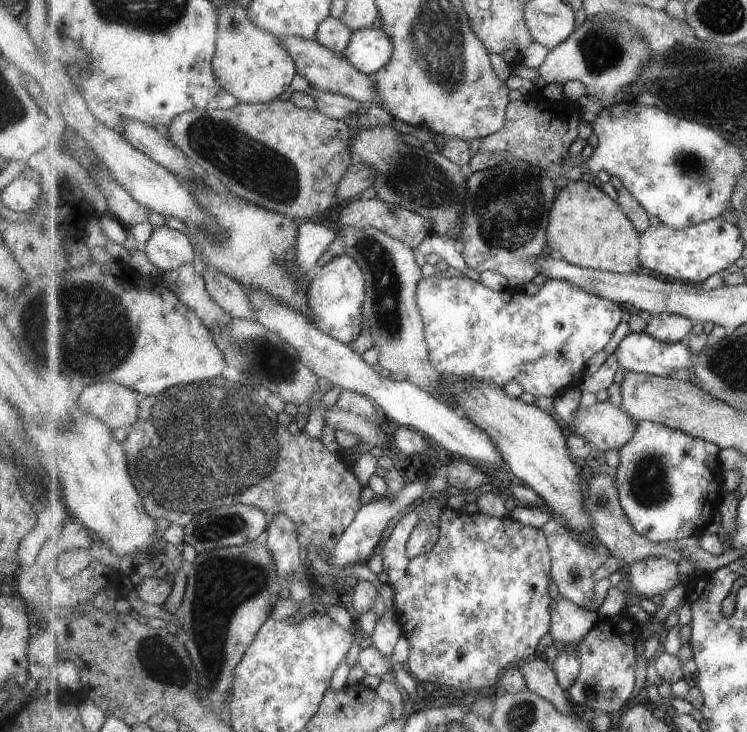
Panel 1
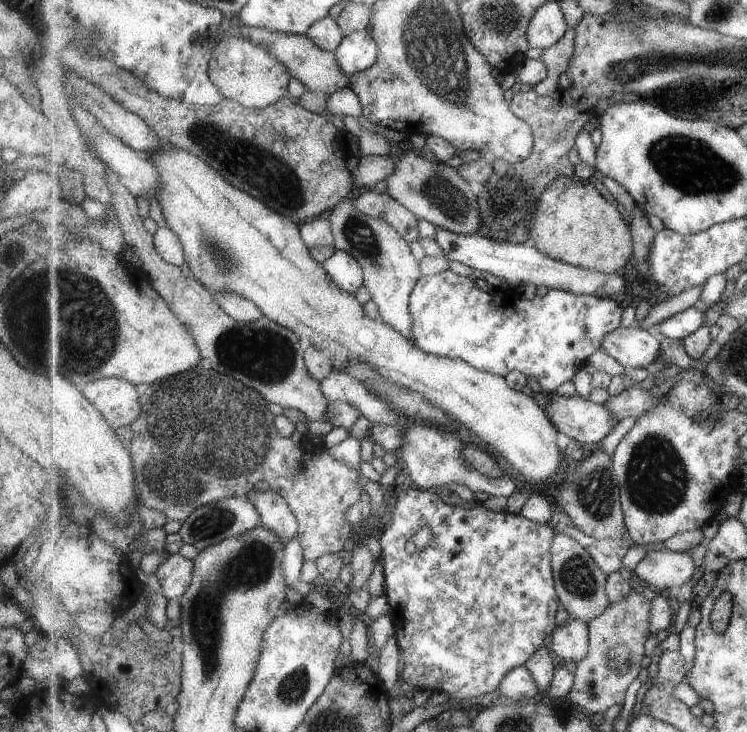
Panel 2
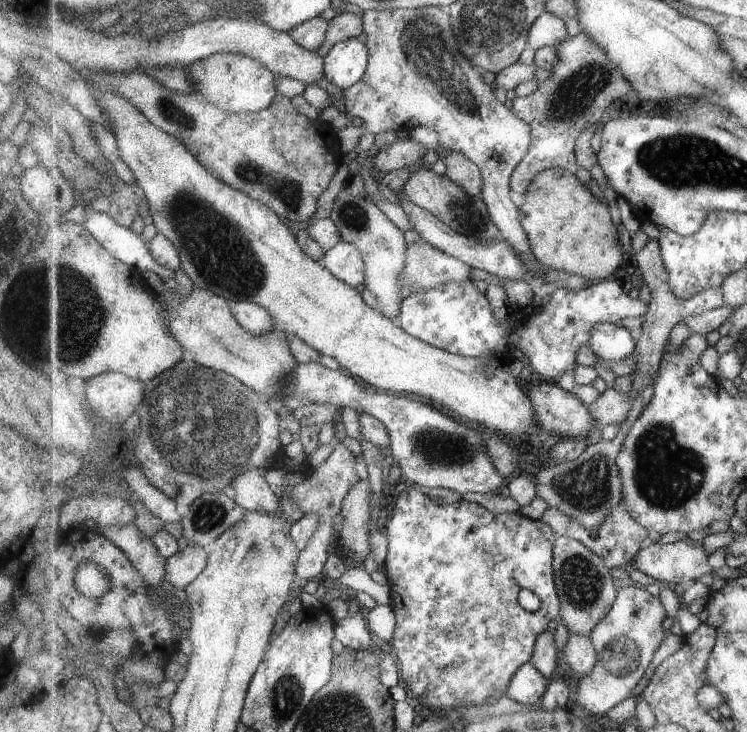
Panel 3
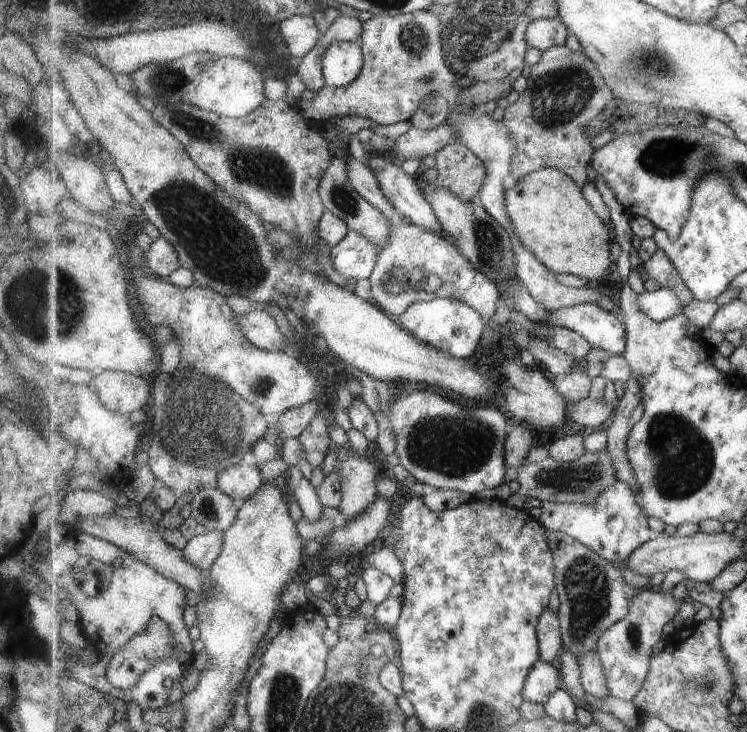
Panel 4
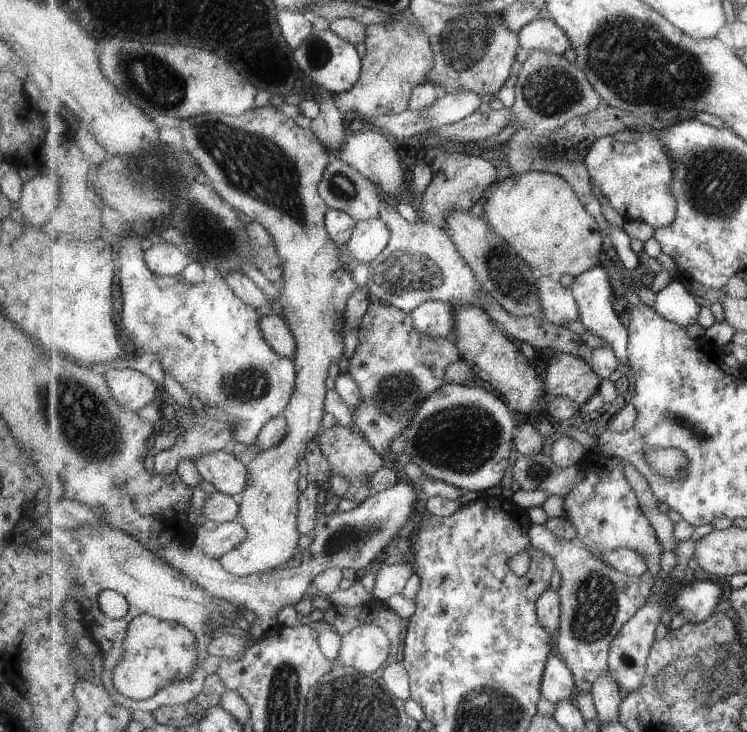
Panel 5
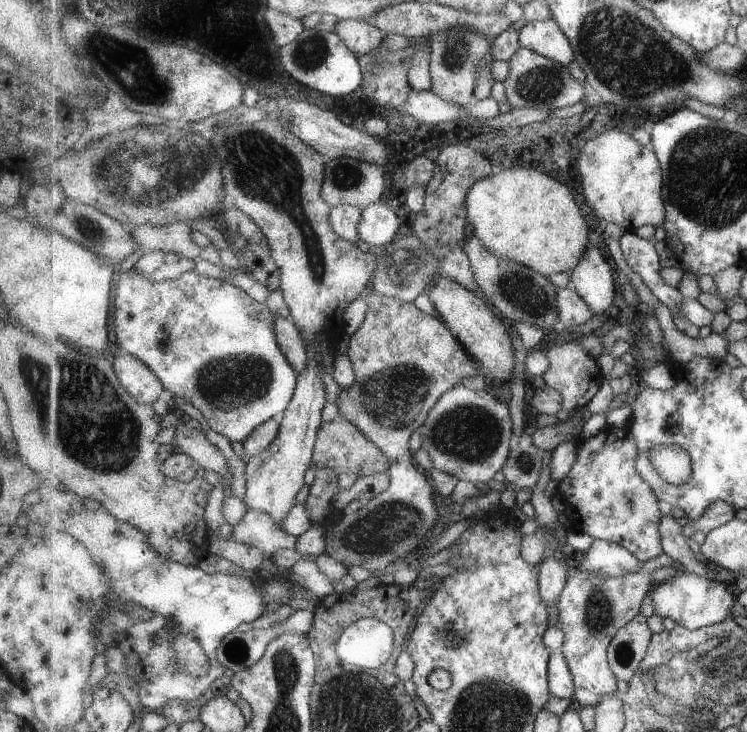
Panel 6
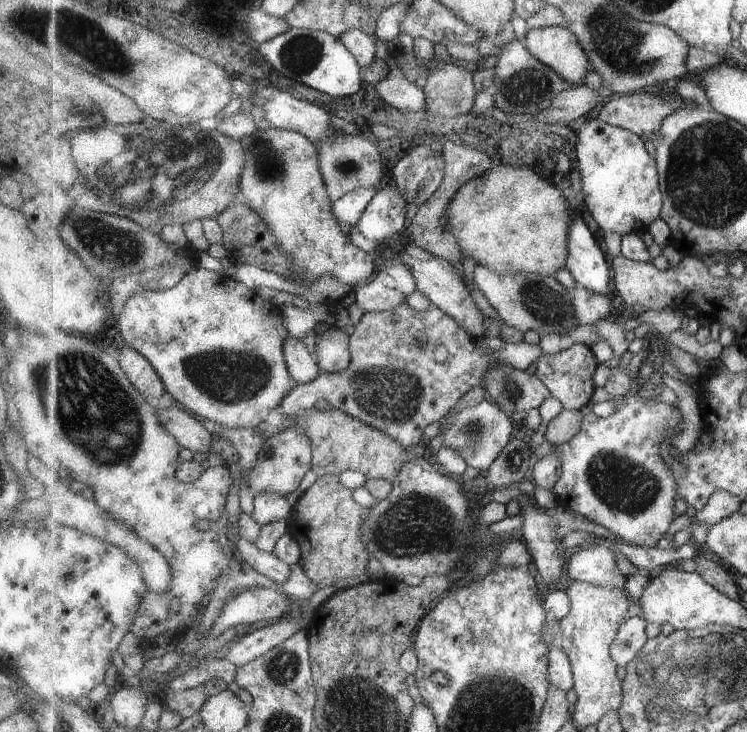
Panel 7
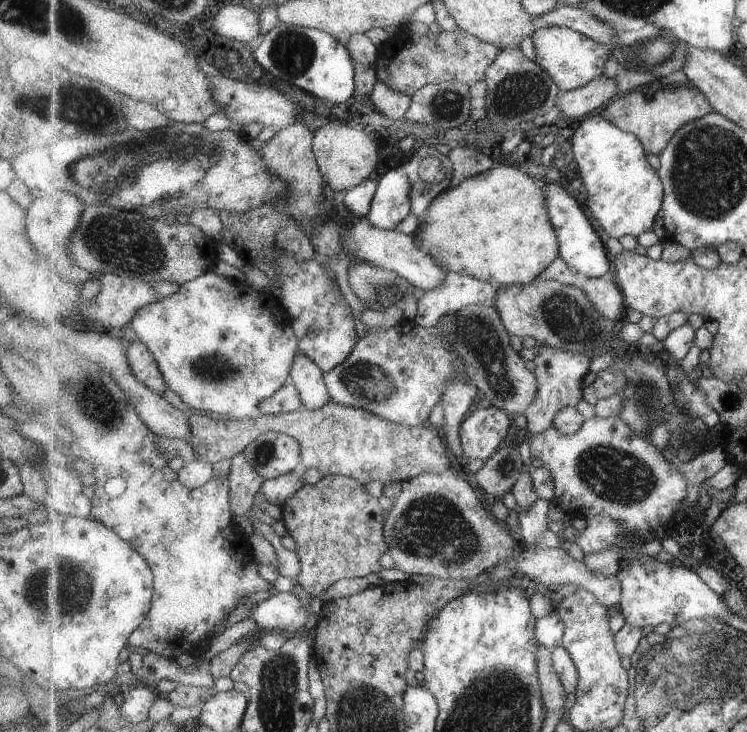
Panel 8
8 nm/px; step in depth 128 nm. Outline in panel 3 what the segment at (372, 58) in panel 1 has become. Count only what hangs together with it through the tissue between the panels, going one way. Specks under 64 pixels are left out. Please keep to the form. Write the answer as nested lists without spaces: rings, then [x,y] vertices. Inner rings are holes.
[[[349,38],[335,44],[325,59],[325,80],[345,90],[359,82],[368,70],[368,44]]]

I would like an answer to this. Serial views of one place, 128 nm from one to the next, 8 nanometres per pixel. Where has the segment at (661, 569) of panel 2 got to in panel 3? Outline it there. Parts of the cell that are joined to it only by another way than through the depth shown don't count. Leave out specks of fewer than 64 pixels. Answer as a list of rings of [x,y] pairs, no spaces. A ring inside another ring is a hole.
[[[690,538],[679,540],[675,543],[662,543],[660,541],[650,542],[639,551],[636,556],[636,568],[646,575],[654,578],[661,586],[665,583],[676,584],[677,587],[686,581],[703,580],[713,576],[715,568],[711,568],[707,563],[711,553],[707,552],[702,542],[693,541]]]

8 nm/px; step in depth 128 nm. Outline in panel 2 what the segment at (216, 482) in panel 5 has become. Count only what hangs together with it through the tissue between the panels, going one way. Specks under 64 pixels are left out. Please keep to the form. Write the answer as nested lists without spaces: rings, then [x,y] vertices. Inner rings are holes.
[[[262,487],[251,490],[245,496],[258,508],[257,512],[261,515],[263,525],[277,532],[281,540],[285,540],[285,544],[299,534],[298,518],[278,492]]]

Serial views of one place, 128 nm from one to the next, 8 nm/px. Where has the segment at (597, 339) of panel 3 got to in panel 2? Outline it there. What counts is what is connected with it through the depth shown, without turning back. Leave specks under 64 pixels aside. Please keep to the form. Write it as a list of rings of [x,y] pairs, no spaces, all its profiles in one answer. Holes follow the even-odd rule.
[[[632,325],[609,332],[601,350],[623,367],[646,369],[663,356],[661,341],[662,338],[658,333]]]

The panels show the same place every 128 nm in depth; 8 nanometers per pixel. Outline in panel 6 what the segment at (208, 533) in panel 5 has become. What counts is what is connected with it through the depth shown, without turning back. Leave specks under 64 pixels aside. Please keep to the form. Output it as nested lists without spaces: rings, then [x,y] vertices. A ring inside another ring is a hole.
[[[250,509],[237,525],[233,526],[231,540],[257,547],[264,557],[279,550],[297,550],[297,537],[290,536],[274,524],[272,517]]]

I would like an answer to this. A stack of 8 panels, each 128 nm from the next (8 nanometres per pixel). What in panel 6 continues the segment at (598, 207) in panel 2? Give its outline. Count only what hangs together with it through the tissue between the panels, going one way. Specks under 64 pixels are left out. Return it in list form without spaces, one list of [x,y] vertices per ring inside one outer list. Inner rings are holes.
[[[511,168],[495,172],[493,176],[479,180],[467,196],[467,211],[470,229],[467,234],[474,235],[497,257],[505,257],[525,265],[545,277],[550,274],[570,273],[579,267],[581,260],[588,254],[589,226],[585,222],[582,202],[579,196],[559,182],[535,168]]]

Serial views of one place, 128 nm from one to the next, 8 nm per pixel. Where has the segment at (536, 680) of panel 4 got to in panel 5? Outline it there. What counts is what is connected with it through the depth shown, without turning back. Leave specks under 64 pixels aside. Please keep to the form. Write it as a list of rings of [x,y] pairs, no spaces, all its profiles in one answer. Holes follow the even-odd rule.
[[[550,654],[542,680],[542,698],[557,704],[570,699],[573,692],[577,692],[577,687],[569,666],[558,654]]]

